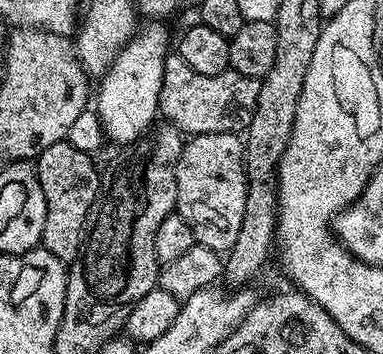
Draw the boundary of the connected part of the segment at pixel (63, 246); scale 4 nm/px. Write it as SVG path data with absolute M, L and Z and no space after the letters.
M68 140L53 143L53 147L45 147L45 151L41 151L37 158L41 191L45 191L45 227L41 245L64 263L79 258L85 244L85 230L95 207L95 198L99 196L101 173L95 170L91 159L90 152L78 150Z

